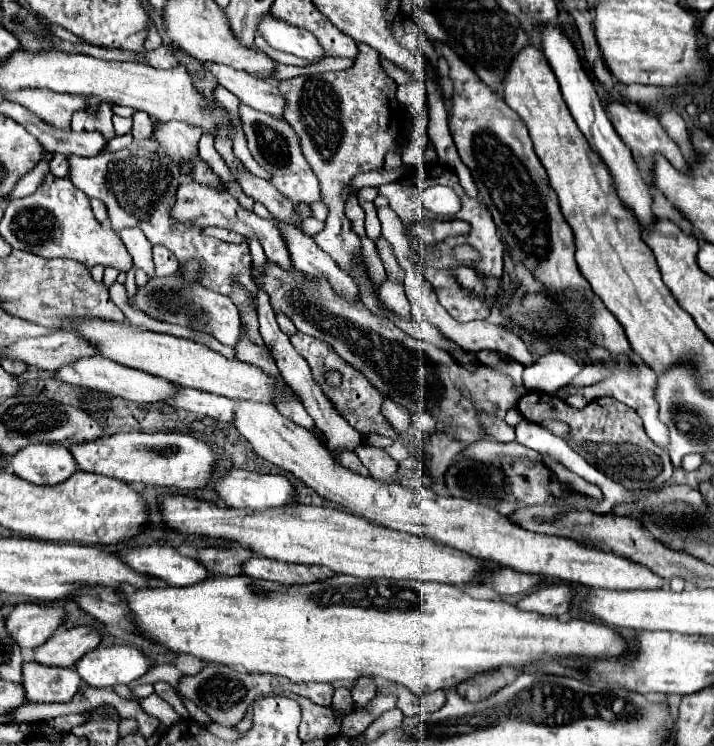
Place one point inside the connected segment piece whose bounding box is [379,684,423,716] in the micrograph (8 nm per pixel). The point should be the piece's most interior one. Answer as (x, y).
(409, 704)

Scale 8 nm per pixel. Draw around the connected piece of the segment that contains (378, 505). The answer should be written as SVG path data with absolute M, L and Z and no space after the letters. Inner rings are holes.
M235 400L235 428L251 442L253 450L269 460L271 464L295 474L307 486L311 486L323 498L347 506L355 514L383 524L391 530L431 538L439 544L467 552L473 558L489 560L497 566L513 568L527 574L553 576L565 582L577 582L589 588L611 588L611 590L657 590L665 588L667 580L653 574L647 566L635 564L627 558L615 556L603 550L591 550L571 538L545 536L521 530L513 520L499 514L495 508L473 504L463 498L437 496L425 486L403 488L401 484L379 482L373 478L359 476L333 462L323 444L303 426L279 414L275 406L253 404Z

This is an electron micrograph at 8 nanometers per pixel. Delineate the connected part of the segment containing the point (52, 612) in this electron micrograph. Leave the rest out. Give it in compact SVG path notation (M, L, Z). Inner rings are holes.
M17 604L5 618L5 628L21 648L37 648L61 626L63 616L65 612L59 608Z

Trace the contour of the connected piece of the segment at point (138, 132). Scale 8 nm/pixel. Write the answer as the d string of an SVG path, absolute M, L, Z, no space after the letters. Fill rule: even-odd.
M135 112L135 116L133 116L133 138L137 142L145 140L151 136L151 130L153 130L151 118L145 112Z

